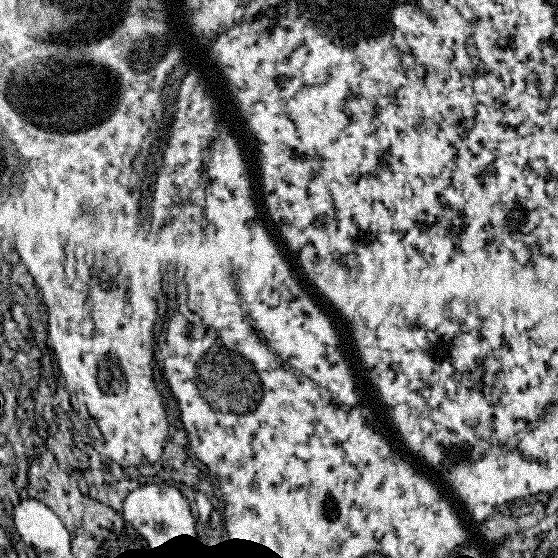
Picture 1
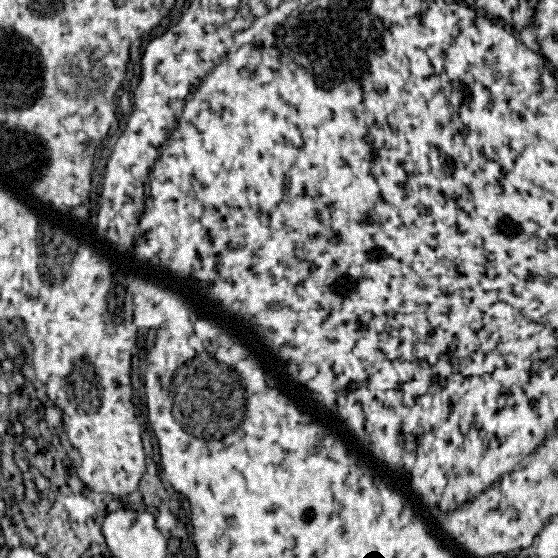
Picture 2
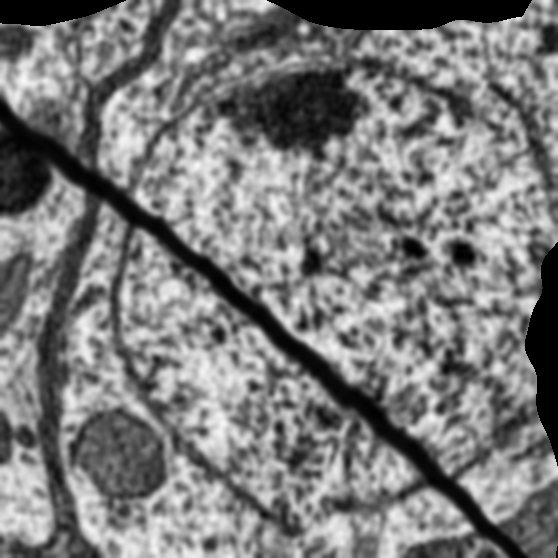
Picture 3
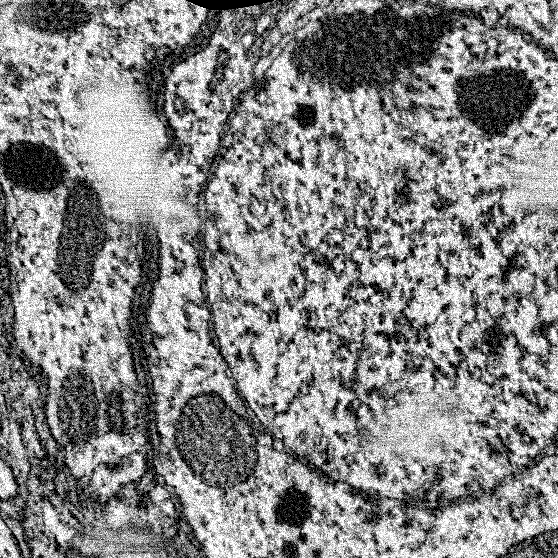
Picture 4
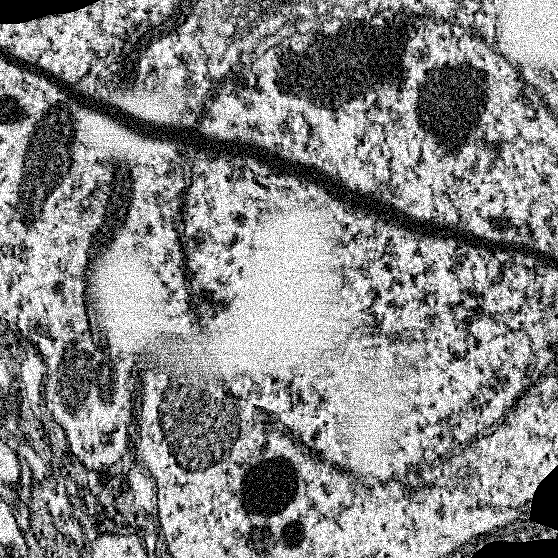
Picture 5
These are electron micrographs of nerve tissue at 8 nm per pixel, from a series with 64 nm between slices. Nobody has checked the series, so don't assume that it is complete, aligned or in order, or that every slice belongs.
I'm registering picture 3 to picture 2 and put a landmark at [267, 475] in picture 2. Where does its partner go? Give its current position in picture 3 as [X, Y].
[180, 535]

